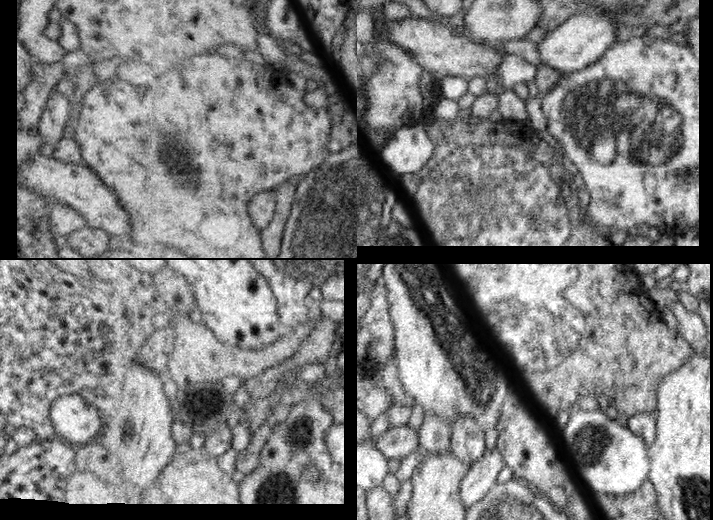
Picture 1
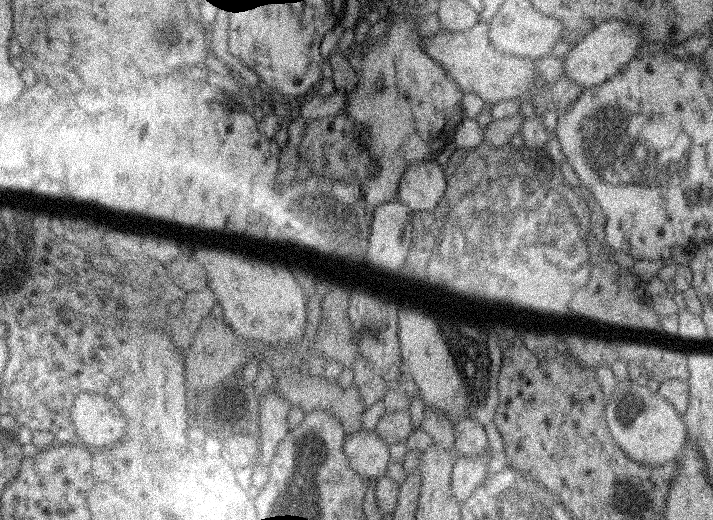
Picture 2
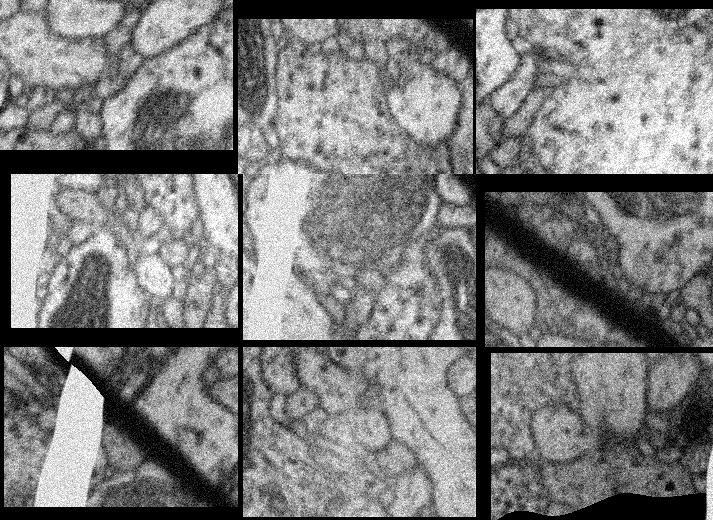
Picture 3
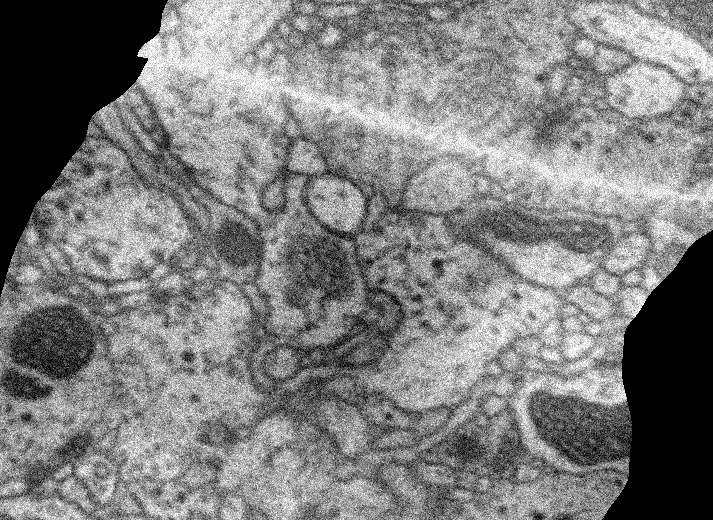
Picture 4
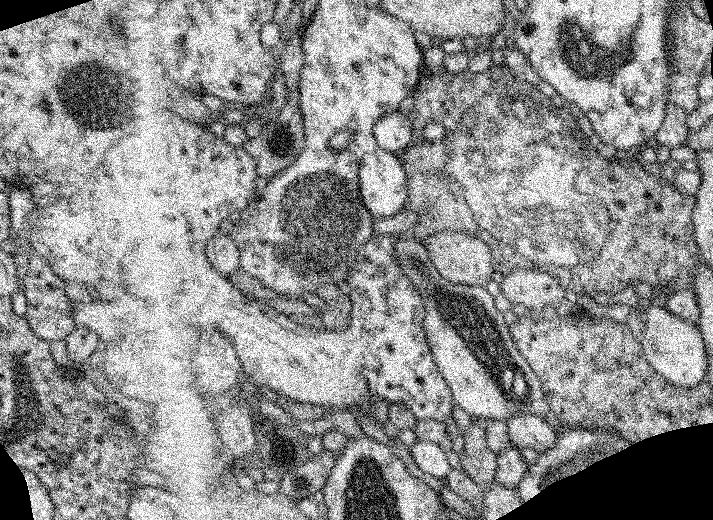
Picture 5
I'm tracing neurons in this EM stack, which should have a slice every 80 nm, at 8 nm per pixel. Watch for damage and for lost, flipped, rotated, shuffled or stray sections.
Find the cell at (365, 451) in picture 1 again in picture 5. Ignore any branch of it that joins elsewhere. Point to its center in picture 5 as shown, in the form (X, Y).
(430, 458)

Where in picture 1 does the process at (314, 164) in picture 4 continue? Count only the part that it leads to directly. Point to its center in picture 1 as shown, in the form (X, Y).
(410, 151)

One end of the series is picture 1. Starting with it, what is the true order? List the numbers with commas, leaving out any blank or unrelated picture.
1, 2, 3, 5, 4

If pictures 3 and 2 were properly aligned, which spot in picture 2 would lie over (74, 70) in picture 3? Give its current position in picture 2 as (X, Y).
(526, 89)

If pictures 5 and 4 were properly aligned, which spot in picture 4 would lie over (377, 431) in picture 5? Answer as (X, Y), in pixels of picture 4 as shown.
(515, 367)

